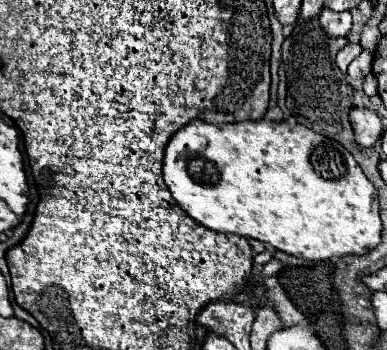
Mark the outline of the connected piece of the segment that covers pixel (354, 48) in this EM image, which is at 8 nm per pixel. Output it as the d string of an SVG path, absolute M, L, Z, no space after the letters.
M347 43L339 53L337 53L337 65L341 67L341 71L347 71L347 65L363 51L363 47L359 43Z

